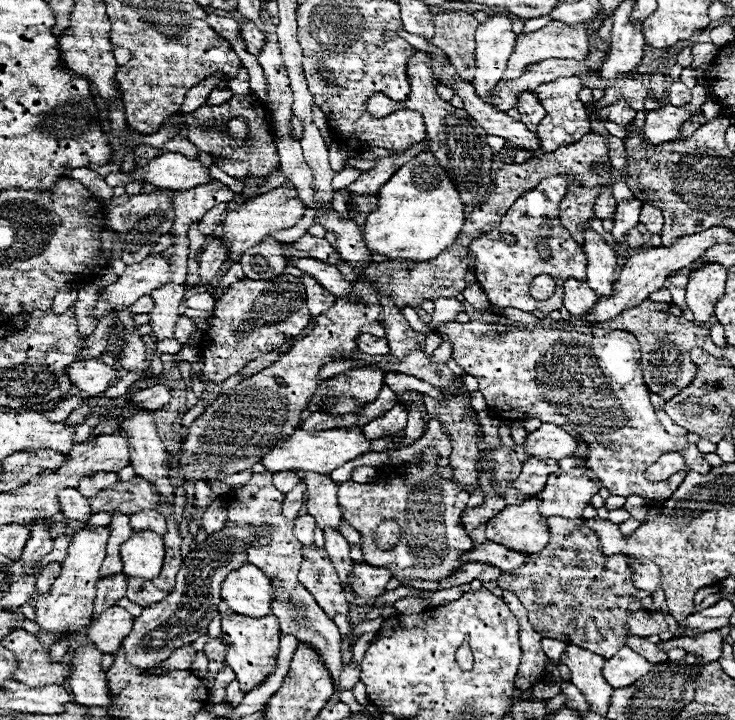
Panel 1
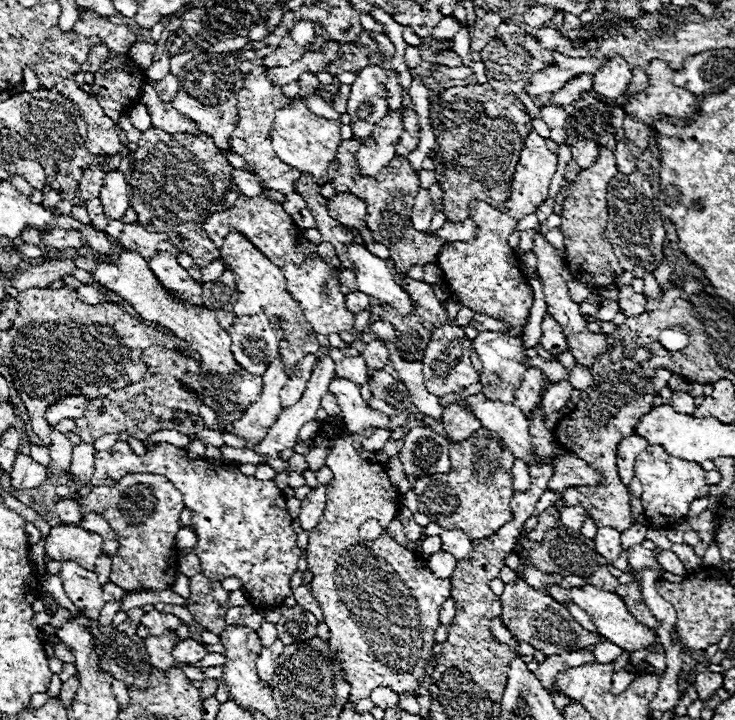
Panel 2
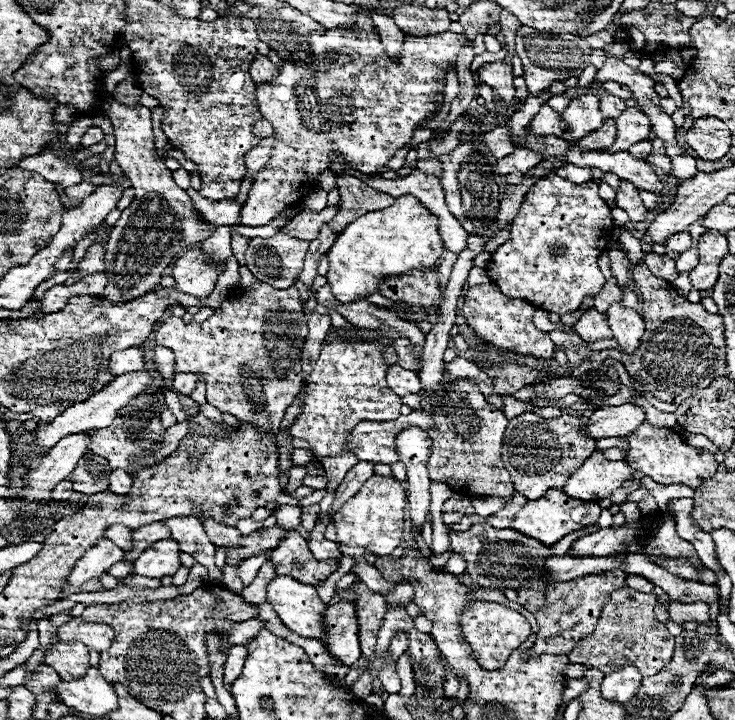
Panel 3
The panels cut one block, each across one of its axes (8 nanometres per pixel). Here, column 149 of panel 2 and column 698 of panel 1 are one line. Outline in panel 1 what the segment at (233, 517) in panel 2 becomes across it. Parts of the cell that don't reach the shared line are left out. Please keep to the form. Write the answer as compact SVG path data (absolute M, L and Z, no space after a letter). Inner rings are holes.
M472 320L466 324L446 322L438 326L436 332L452 344L454 360L458 362L458 366L462 366L466 374L478 378L478 390L484 394L488 406L502 418L514 420L518 418L516 414L520 414L522 418L538 418L546 424L560 424L566 432L572 432L574 436L584 440L588 444L586 468L594 470L596 478L604 488L610 490L610 494L638 494L644 500L656 500L658 504L662 504L664 500L668 500L668 496L672 496L672 492L676 492L688 470L710 472L710 464L702 458L702 452L696 448L696 444L690 444L684 436L680 438L668 434L658 422L654 408L650 406L650 392L640 372L640 346L632 334L616 330L598 338L592 334L548 328L512 328L510 332L496 332L492 324L484 320ZM666 452L680 452L686 460L686 470L676 472L674 476L670 476L670 480L650 482L646 478L646 468Z

